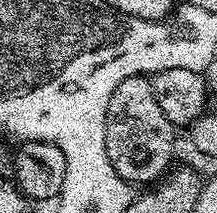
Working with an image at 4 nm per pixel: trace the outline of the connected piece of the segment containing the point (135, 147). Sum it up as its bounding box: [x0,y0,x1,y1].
[105,75,177,185]

